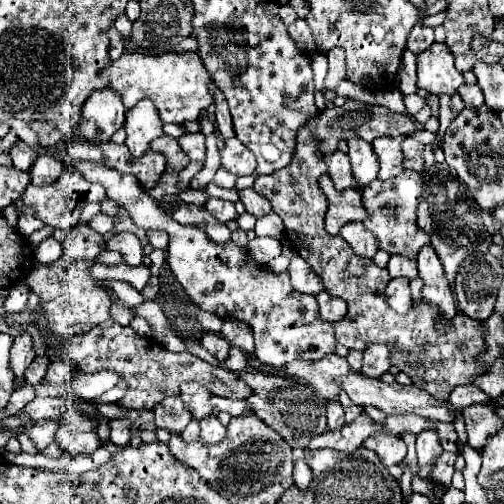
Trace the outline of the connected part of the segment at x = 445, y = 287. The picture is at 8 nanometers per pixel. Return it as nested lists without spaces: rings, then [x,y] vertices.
[[[422,246],[422,250],[418,250],[416,260],[418,260],[420,278],[424,280],[422,296],[440,308],[438,326],[444,326],[442,322],[452,320],[458,314],[458,310],[456,310],[456,302],[454,302],[450,284],[442,270],[442,262],[440,262],[438,254],[434,254],[432,246]]]

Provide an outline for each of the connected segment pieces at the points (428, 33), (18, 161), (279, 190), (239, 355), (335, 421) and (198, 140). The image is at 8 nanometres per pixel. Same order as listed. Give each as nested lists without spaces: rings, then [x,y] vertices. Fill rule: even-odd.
[[[418,24],[412,28],[410,36],[408,36],[408,44],[406,48],[412,52],[412,54],[422,54],[422,50],[426,50],[430,44],[434,42],[434,32],[430,26],[424,26],[424,24]]]
[[[18,140],[18,142],[10,148],[8,154],[10,154],[14,166],[16,166],[18,170],[24,170],[24,172],[30,170],[30,166],[32,166],[32,162],[34,162],[34,158],[36,158],[36,152],[34,152],[26,142],[22,142],[22,140]]]
[[[306,124],[300,126],[298,130],[298,150],[294,154],[294,162],[282,170],[276,170],[268,176],[258,176],[254,182],[254,190],[262,196],[266,196],[272,204],[272,210],[282,218],[284,222],[284,232],[288,242],[296,248],[296,252],[318,272],[322,282],[326,284],[326,292],[340,296],[348,302],[348,314],[346,318],[334,322],[336,328],[336,340],[338,344],[346,346],[348,350],[358,350],[364,352],[368,344],[372,342],[382,342],[390,348],[390,362],[398,366],[402,372],[406,372],[412,378],[412,384],[418,386],[420,390],[426,390],[428,394],[450,394],[456,386],[460,384],[470,384],[478,374],[484,374],[486,364],[480,360],[480,354],[486,350],[486,326],[478,320],[466,318],[466,314],[458,314],[452,322],[446,322],[444,330],[436,328],[436,306],[430,306],[424,298],[420,300],[418,309],[412,307],[408,314],[396,314],[386,306],[384,302],[384,290],[390,274],[384,268],[378,268],[372,260],[366,260],[350,248],[342,238],[334,238],[326,234],[324,230],[324,216],[328,210],[328,200],[326,194],[322,192],[318,180],[322,174],[326,174],[326,162],[324,154],[318,148],[318,136],[314,130],[310,130]]]
[[[232,348],[228,360],[224,362],[224,366],[226,366],[228,370],[240,374],[240,372],[244,372],[244,370],[250,366],[250,356],[248,356],[246,352],[242,352],[240,348]]]
[[[328,400],[328,426],[334,430],[344,426],[344,408],[338,400]]]
[[[202,132],[184,134],[182,138],[178,138],[180,146],[186,150],[190,160],[194,160],[194,162],[204,162],[204,158],[206,158],[206,144],[204,144],[204,140],[206,140],[206,136]]]

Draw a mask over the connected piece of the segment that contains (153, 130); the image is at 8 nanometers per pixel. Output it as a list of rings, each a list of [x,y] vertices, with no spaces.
[[[144,98],[134,106],[134,110],[126,112],[126,146],[134,156],[142,156],[150,142],[158,136],[162,136],[162,120],[158,118],[158,110],[154,110],[154,104],[150,98]]]

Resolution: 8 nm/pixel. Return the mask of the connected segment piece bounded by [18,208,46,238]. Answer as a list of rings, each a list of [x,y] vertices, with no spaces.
[[[24,208],[22,214],[18,216],[18,232],[20,232],[22,236],[26,236],[26,238],[28,238],[34,230],[38,230],[38,228],[42,228],[42,226],[46,226],[46,224],[36,218],[34,208]]]

